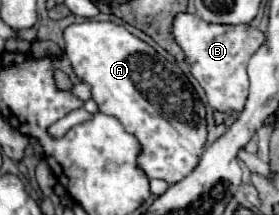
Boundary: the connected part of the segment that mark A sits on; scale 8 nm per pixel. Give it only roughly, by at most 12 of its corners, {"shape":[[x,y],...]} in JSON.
{"shape":[[115,22],[63,32],[103,114],[169,184],[197,166],[205,106]]}

